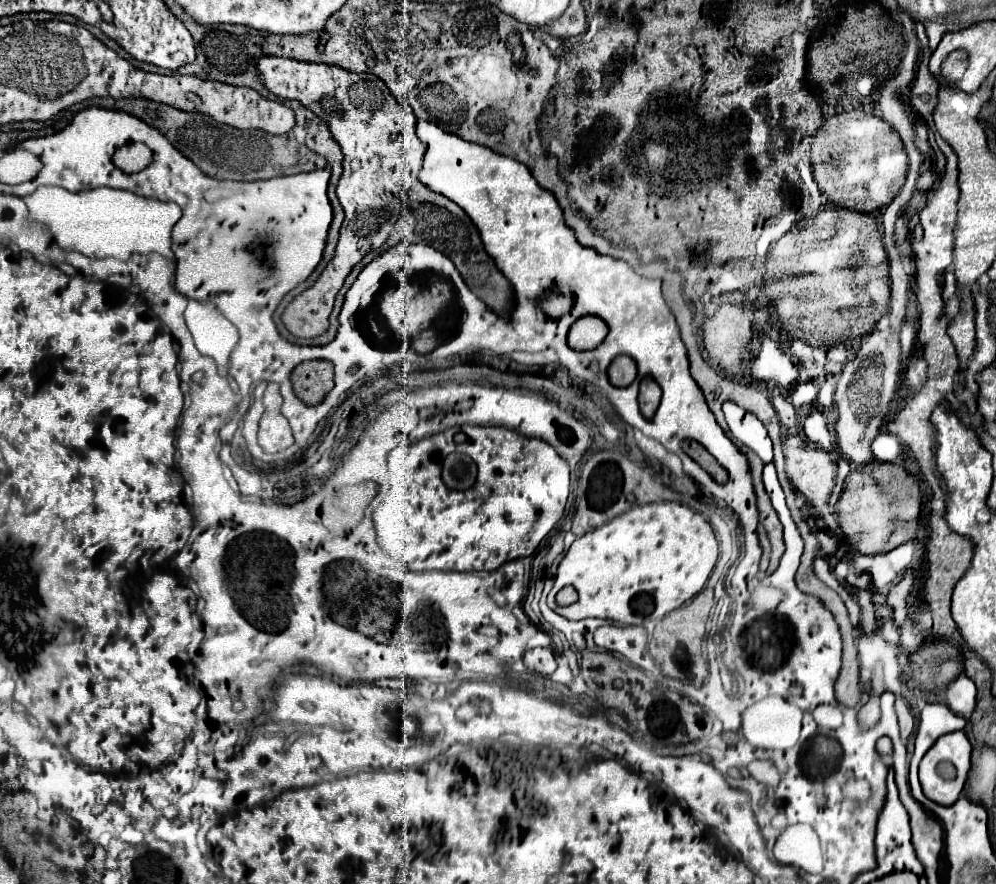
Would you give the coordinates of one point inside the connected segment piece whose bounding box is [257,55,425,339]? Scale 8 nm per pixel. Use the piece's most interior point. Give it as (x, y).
(378, 140)

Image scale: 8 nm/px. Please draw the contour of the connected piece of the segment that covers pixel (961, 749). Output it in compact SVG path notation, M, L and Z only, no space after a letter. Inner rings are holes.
M953 731L949 735L941 735L937 743L925 753L919 765L919 781L923 787L923 793L927 799L933 799L939 805L955 803L961 795L963 783L967 779L969 771L969 755L971 755L971 743L963 731Z

